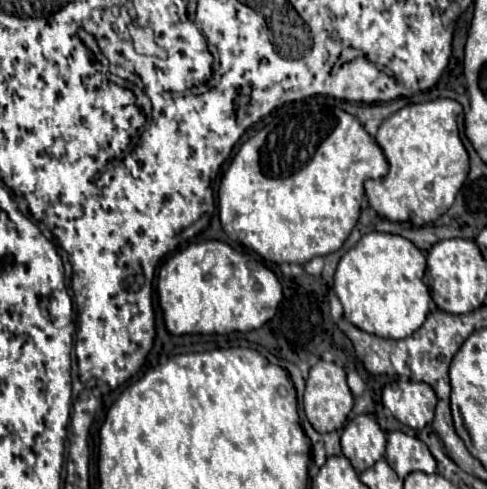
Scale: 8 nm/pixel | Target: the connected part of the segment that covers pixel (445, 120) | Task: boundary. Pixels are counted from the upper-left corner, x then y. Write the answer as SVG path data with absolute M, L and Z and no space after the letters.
M438 98L422 104L408 104L380 124L374 140L382 148L390 170L384 178L366 182L364 190L370 208L374 208L380 216L388 218L390 222L412 222L414 226L424 226L438 220L452 206L458 190L462 188L468 176L468 170L464 172L464 164L468 166L468 154L460 140L456 124L456 116L460 112L462 106L456 100Z

